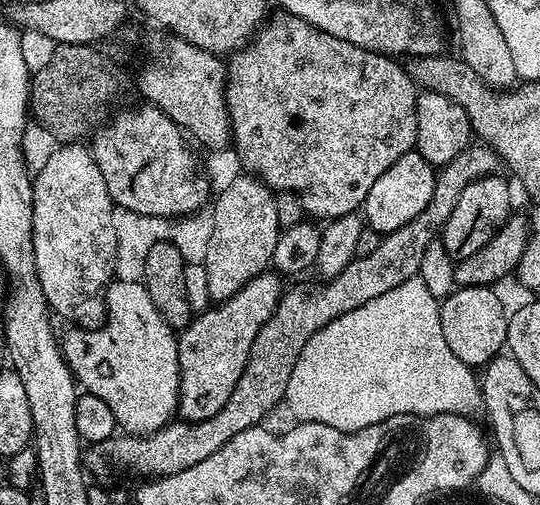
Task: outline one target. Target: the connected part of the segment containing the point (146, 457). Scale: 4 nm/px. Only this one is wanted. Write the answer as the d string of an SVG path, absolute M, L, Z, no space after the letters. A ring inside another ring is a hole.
M484 143L469 144L463 152L455 155L455 159L451 159L451 163L440 166L435 191L431 195L431 203L427 203L424 211L415 215L415 219L411 219L411 223L403 223L403 227L384 234L379 247L375 247L375 251L371 251L371 255L357 257L347 267L343 267L343 271L339 271L339 275L321 283L325 285L317 285L314 289L309 285L297 285L294 289L286 288L281 294L281 300L278 301L271 319L267 319L267 323L263 323L259 335L255 335L255 343L251 343L251 355L247 359L247 367L243 367L243 375L239 375L239 383L235 383L235 391L231 391L227 403L223 403L221 410L215 415L211 415L211 419L188 423L177 419L164 425L159 431L149 433L146 437L136 435L108 437L103 443L99 443L90 450L92 465L105 469L114 461L115 464L122 465L123 468L130 469L133 473L146 473L144 476L149 479L175 475L179 471L187 471L187 467L195 467L195 463L203 463L203 459L207 459L207 455L215 455L215 451L219 451L219 447L223 447L231 439L235 439L235 435L239 435L239 431L258 428L264 422L261 420L276 405L280 406L284 402L287 379L291 379L291 370L295 367L295 359L299 359L307 339L311 339L311 335L315 335L315 331L319 331L327 323L339 319L339 315L347 315L347 311L355 311L355 307L363 307L363 303L371 303L371 299L379 299L379 295L387 295L387 291L395 291L395 287L408 286L412 282L409 280L414 280L418 276L420 263L423 260L423 255L427 254L429 245L434 244L439 230L447 223L451 211L455 211L455 203L463 189L475 179L496 174L498 172L497 165L499 166L499 158L488 145Z

